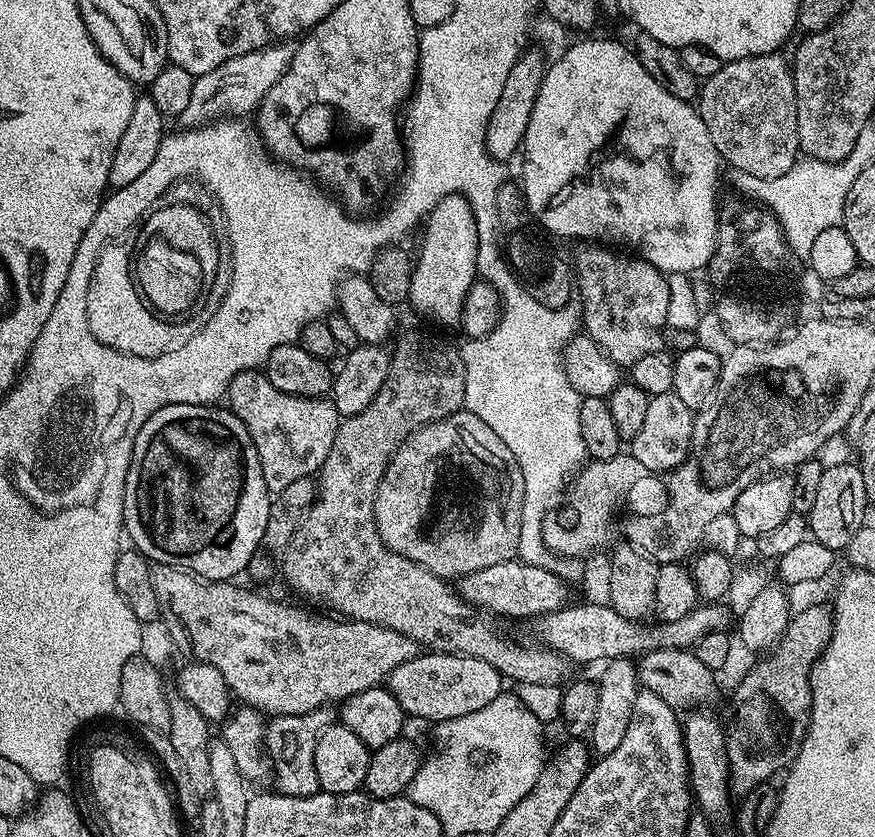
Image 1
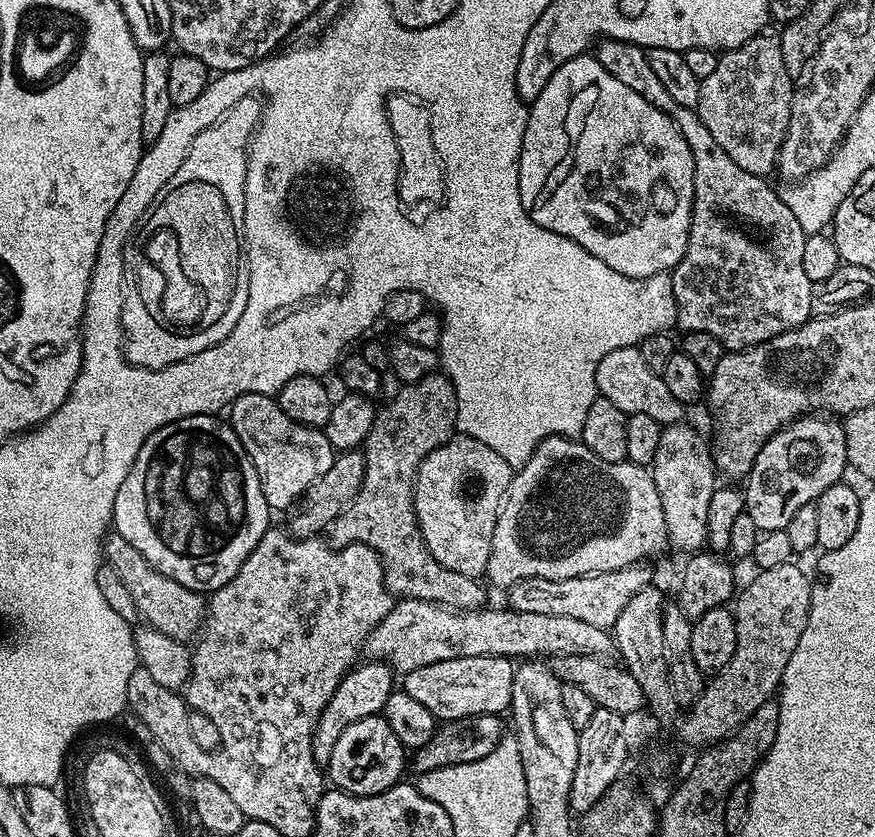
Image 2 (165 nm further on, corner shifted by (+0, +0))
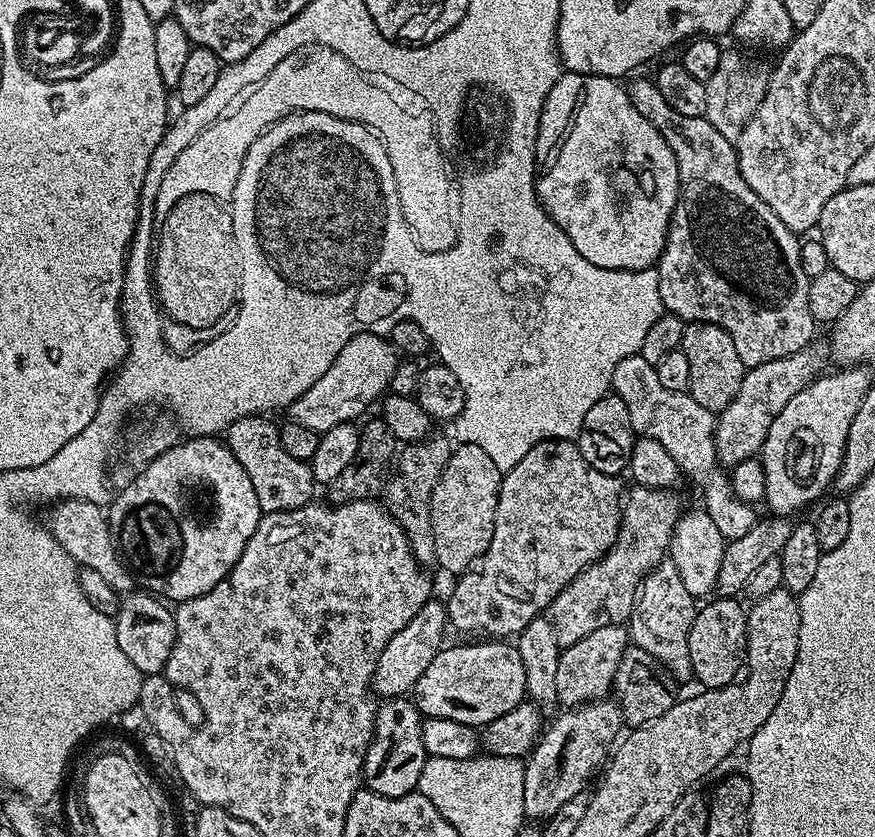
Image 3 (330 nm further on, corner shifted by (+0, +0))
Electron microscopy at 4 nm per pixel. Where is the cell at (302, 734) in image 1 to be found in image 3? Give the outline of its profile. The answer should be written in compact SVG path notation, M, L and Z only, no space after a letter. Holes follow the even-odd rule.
M436 599L427 600L418 610L418 614L414 614L414 618L410 618L410 622L406 622L406 626L402 626L402 630L398 630L398 634L394 634L390 642L386 642L376 663L370 685L371 691L377 697L407 697L415 689L418 678L422 678L426 666L430 666L430 662L434 662L434 658L440 653L445 643L444 627L447 629L450 621L445 601Z

